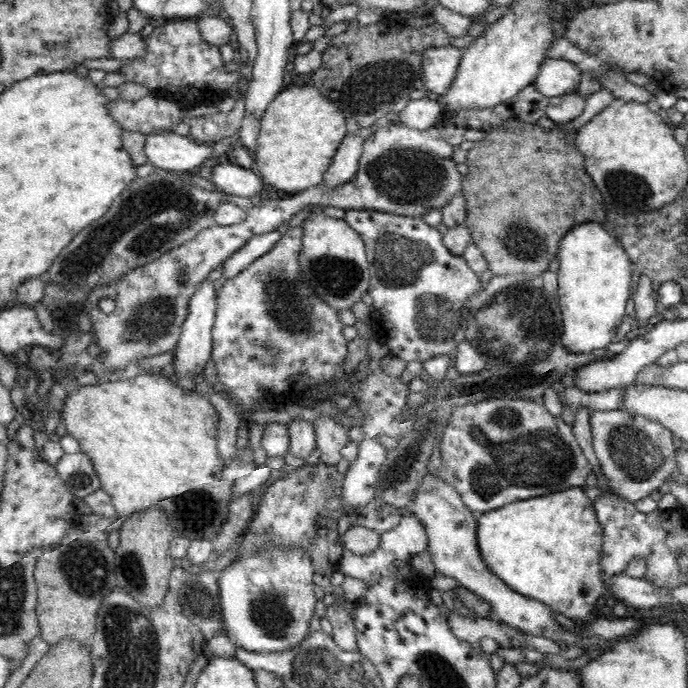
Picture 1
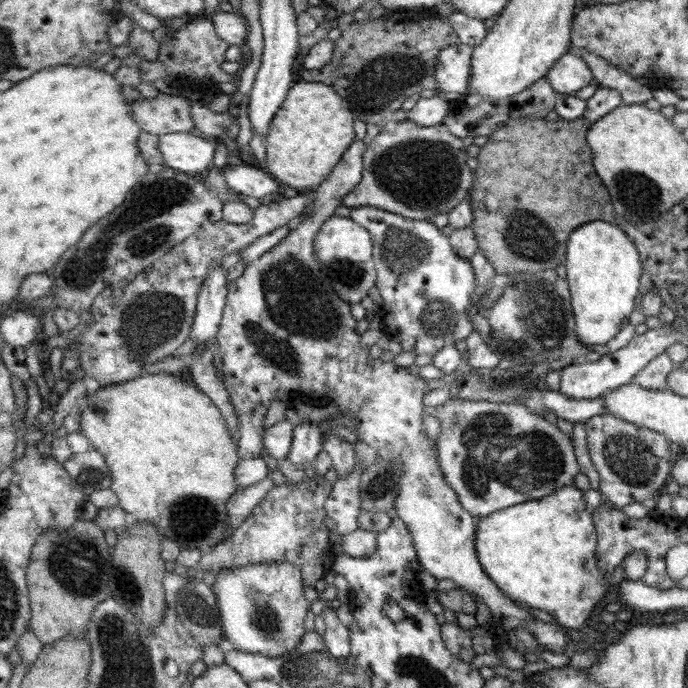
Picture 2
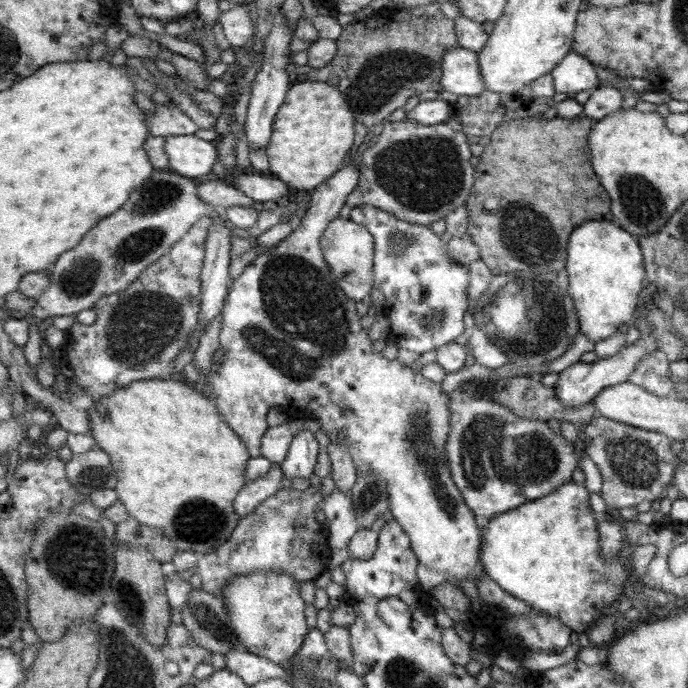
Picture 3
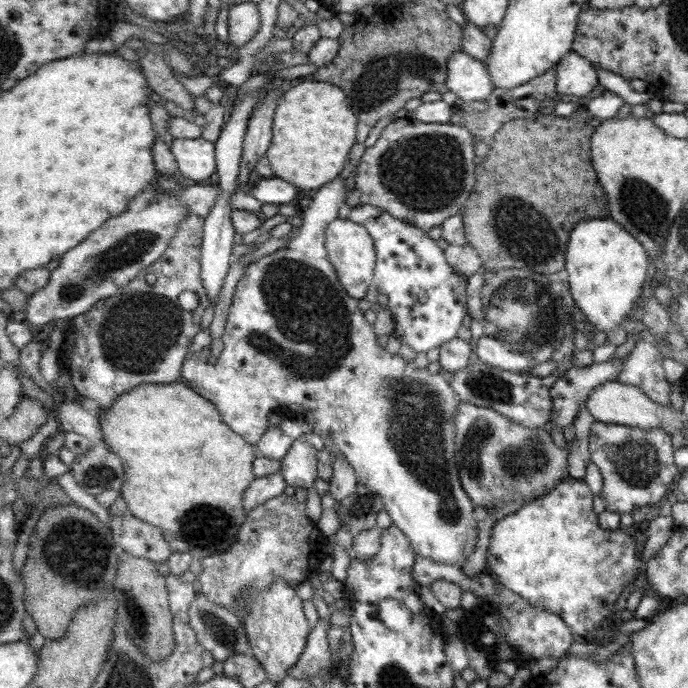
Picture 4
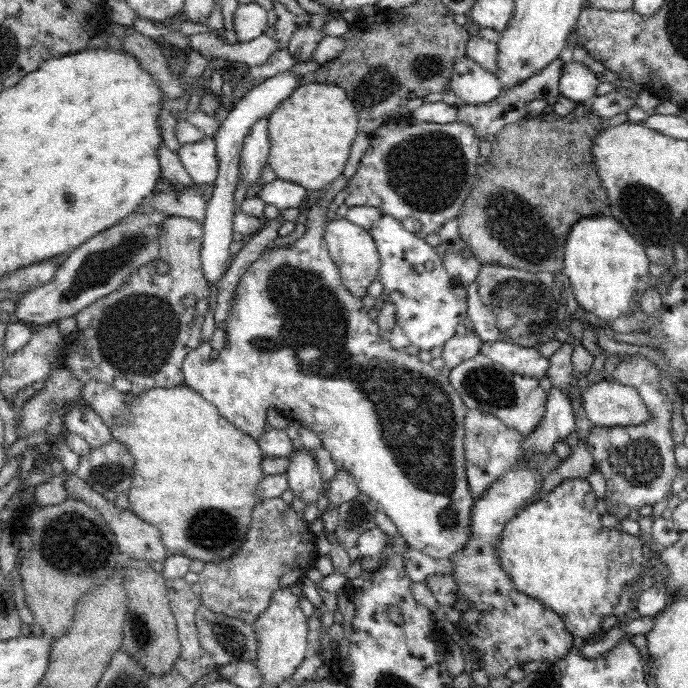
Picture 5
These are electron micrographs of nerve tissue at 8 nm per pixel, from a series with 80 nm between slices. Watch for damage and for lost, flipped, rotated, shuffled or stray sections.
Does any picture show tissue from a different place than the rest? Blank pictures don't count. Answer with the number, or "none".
none

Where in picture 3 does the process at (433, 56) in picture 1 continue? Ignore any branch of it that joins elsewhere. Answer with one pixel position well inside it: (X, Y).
(461, 76)

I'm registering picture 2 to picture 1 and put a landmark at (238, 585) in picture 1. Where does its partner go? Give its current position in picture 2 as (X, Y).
(231, 588)

